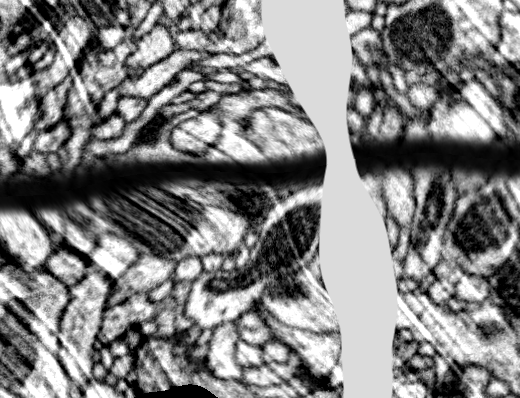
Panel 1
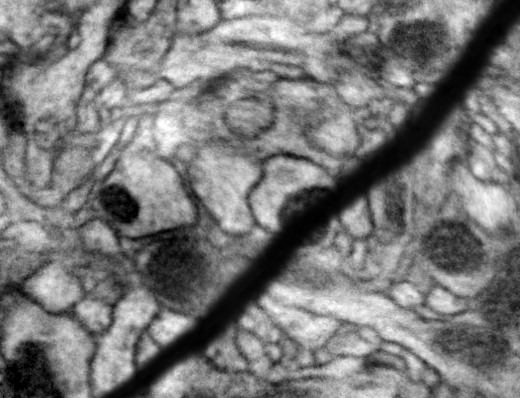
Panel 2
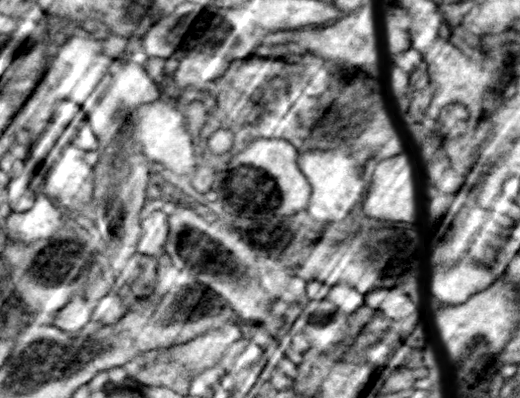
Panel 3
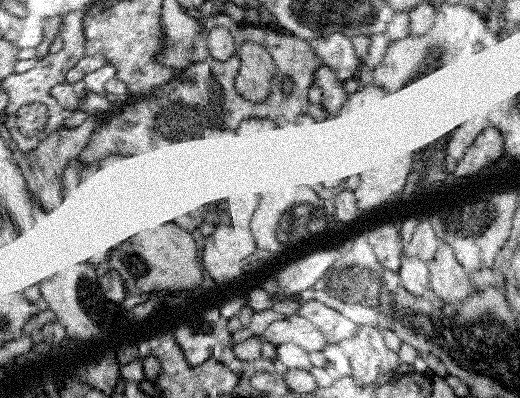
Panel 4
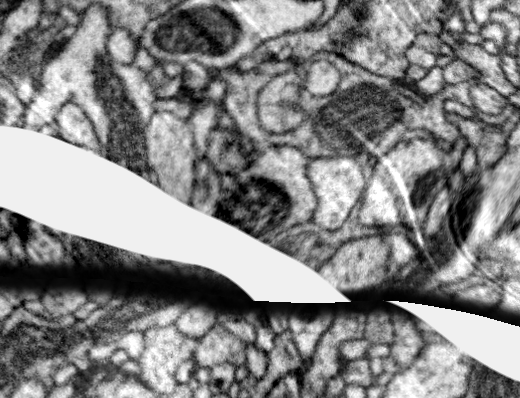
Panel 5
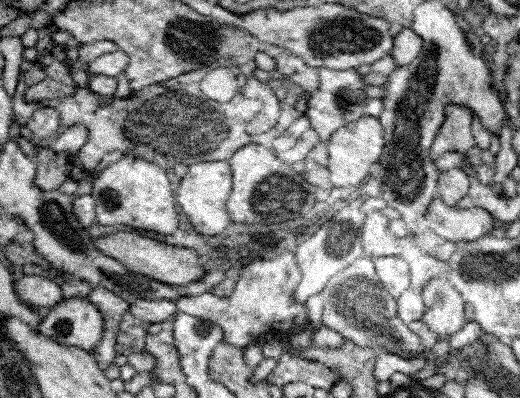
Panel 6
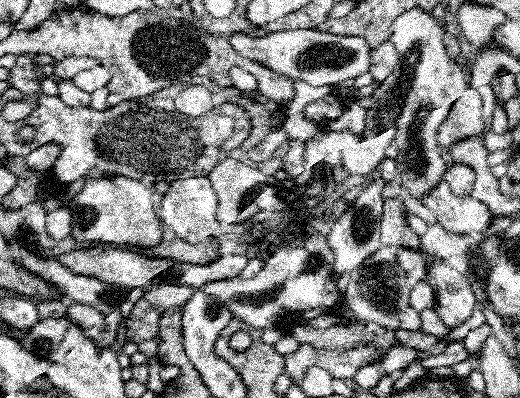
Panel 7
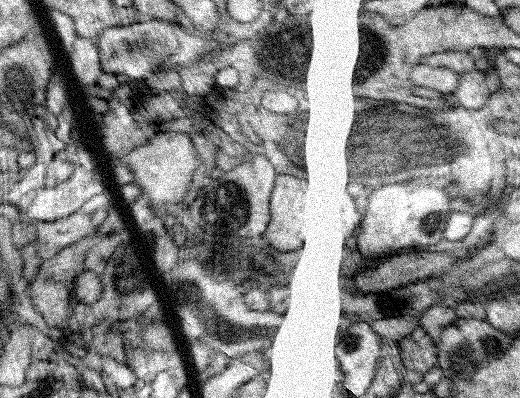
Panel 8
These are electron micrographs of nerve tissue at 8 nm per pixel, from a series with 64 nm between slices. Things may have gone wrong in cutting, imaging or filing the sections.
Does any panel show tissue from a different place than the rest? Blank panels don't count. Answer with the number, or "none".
none

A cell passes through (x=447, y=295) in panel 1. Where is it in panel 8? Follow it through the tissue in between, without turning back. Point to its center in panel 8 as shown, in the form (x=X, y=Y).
(x=88, y=288)

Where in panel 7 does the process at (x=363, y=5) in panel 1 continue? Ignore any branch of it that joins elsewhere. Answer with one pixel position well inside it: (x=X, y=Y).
(x=269, y=8)

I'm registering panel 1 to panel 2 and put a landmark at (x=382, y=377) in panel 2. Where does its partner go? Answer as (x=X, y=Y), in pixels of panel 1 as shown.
(x=414, y=382)

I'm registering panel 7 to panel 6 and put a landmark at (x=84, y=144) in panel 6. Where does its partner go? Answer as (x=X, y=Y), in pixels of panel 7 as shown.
(x=63, y=155)

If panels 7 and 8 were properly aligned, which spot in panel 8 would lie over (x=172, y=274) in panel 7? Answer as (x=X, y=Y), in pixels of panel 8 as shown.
(x=389, y=306)

